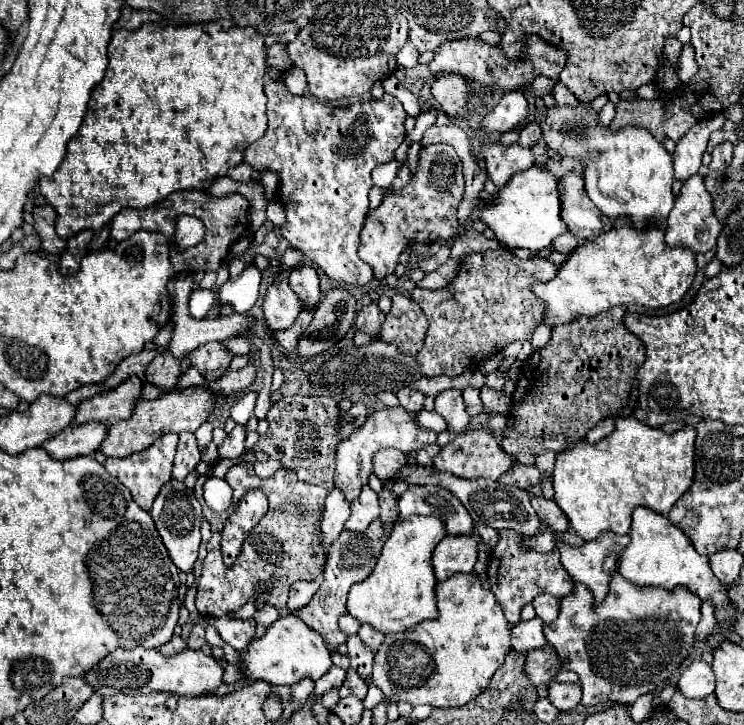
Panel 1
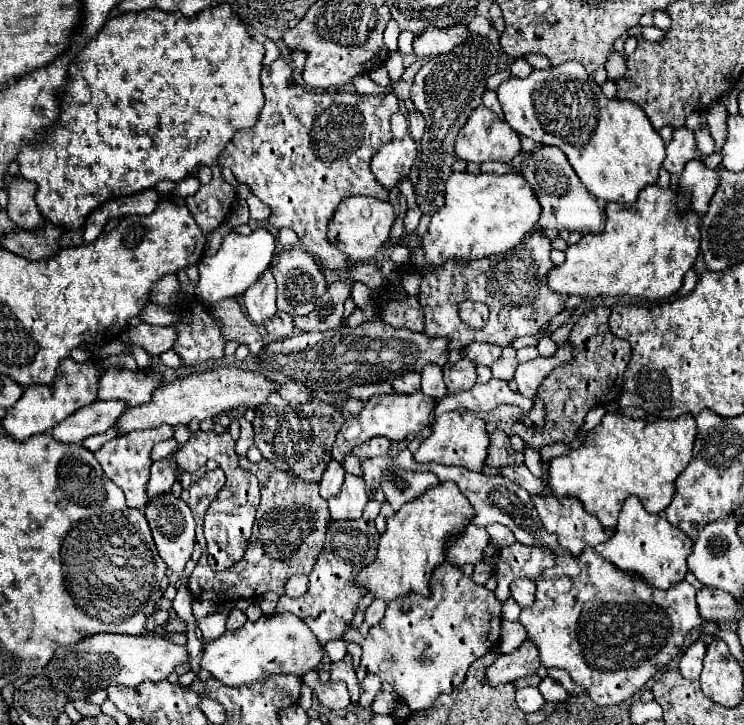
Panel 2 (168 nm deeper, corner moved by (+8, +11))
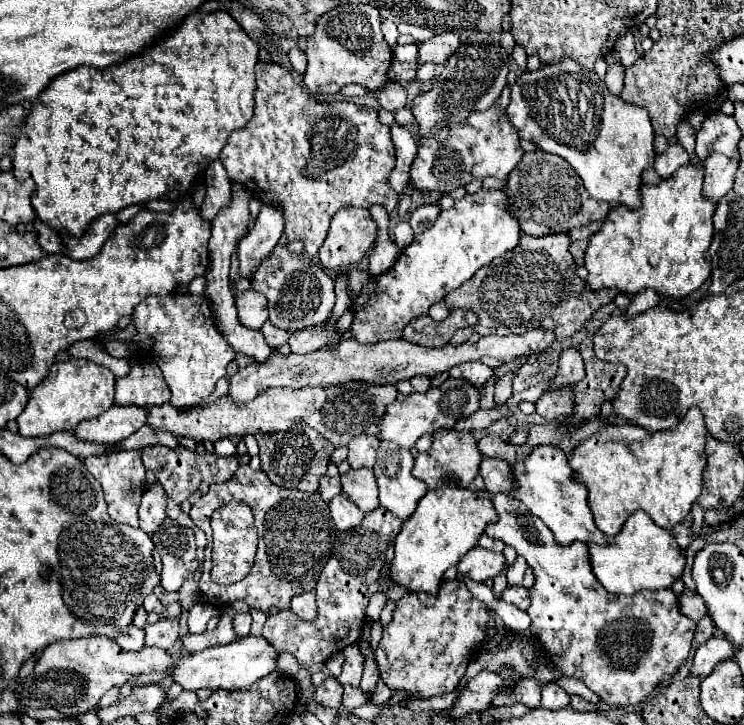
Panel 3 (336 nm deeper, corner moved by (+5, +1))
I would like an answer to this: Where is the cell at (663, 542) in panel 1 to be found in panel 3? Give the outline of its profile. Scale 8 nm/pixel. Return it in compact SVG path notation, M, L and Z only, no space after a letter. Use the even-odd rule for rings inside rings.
M637 510L627 518L623 530L605 546L589 544L591 568L601 586L613 594L637 594L641 590L661 590L671 588L671 584L681 578L685 568L685 554L681 552L675 536L659 528L645 512Z

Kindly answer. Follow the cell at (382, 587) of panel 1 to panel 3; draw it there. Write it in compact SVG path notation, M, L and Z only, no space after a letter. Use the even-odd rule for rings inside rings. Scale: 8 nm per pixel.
M453 482L445 488L429 490L417 504L417 510L411 514L411 518L401 526L401 532L395 536L395 558L389 566L389 580L395 586L407 588L409 592L427 592L427 594L439 594L439 584L443 580L443 572L451 566L455 566L471 548L477 546L479 536L485 532L485 524L495 522L497 512L487 498L479 498L473 490L465 490L455 486Z

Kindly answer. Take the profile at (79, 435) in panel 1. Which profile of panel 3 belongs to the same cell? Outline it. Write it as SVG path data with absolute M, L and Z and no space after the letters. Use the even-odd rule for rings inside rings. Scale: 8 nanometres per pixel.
M111 406L107 412L103 412L103 416L83 420L77 426L75 436L95 444L115 446L123 438L137 432L145 424L145 418L147 412L139 406Z

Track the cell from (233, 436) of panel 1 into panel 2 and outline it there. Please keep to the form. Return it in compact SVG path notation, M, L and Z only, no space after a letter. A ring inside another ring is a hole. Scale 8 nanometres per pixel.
M214 430L210 432L194 432L188 442L184 442L176 452L174 452L174 464L176 464L176 480L184 472L196 472L196 468L204 466L206 460L216 460L222 470L228 468L238 468L238 454L234 450L234 440L228 432L216 434Z

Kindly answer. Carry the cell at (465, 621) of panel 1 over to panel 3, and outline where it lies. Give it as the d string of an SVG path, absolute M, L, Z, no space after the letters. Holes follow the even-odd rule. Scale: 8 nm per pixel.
M445 580L445 582L441 584L441 588L439 588L439 596L437 596L437 598L433 598L433 596L429 596L429 594L415 594L415 592L405 594L405 596L397 602L397 608L395 608L395 612L393 612L393 620L383 628L383 638L381 638L379 646L375 648L375 662L377 662L377 666L379 666L381 680L383 680L391 690L401 690L401 692L407 692L407 694L411 694L411 696L415 696L415 698L431 698L431 696L437 696L437 694L453 692L455 686L459 684L459 680L465 676L465 668L467 668L467 664L469 664L469 660L471 660L471 656L473 656L473 650L477 650L477 648L485 642L485 638L487 638L487 620L489 620L489 608L487 608L487 604L481 602L479 598L475 598L475 596L469 592L469 588L467 588L461 580Z

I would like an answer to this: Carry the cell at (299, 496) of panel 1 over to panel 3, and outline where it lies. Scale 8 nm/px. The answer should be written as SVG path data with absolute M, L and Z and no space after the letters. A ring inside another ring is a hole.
M241 464L235 476L221 484L211 484L209 492L203 494L189 512L193 524L203 530L209 541L205 550L205 561L199 584L199 592L203 602L211 604L213 608L227 608L227 604L241 600L249 608L261 610L269 614L271 606L277 608L289 608L289 602L293 596L315 590L315 578L327 564L327 558L333 550L333 540L337 534L335 524L329 516L327 502L321 500L317 492L307 494L301 490L287 490L275 486L263 470L253 470L249 464ZM231 500L243 500L251 506L255 516L255 526L259 530L259 548L255 556L255 564L251 572L237 584L219 586L211 582L210 571L212 568L212 528L210 525L211 514L215 508L231 502Z

